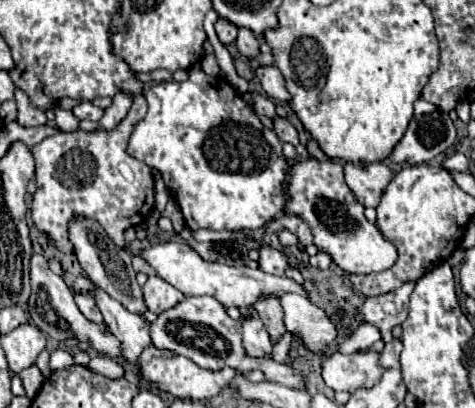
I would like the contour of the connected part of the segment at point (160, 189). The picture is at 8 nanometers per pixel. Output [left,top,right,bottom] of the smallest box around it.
[154,178,170,213]

